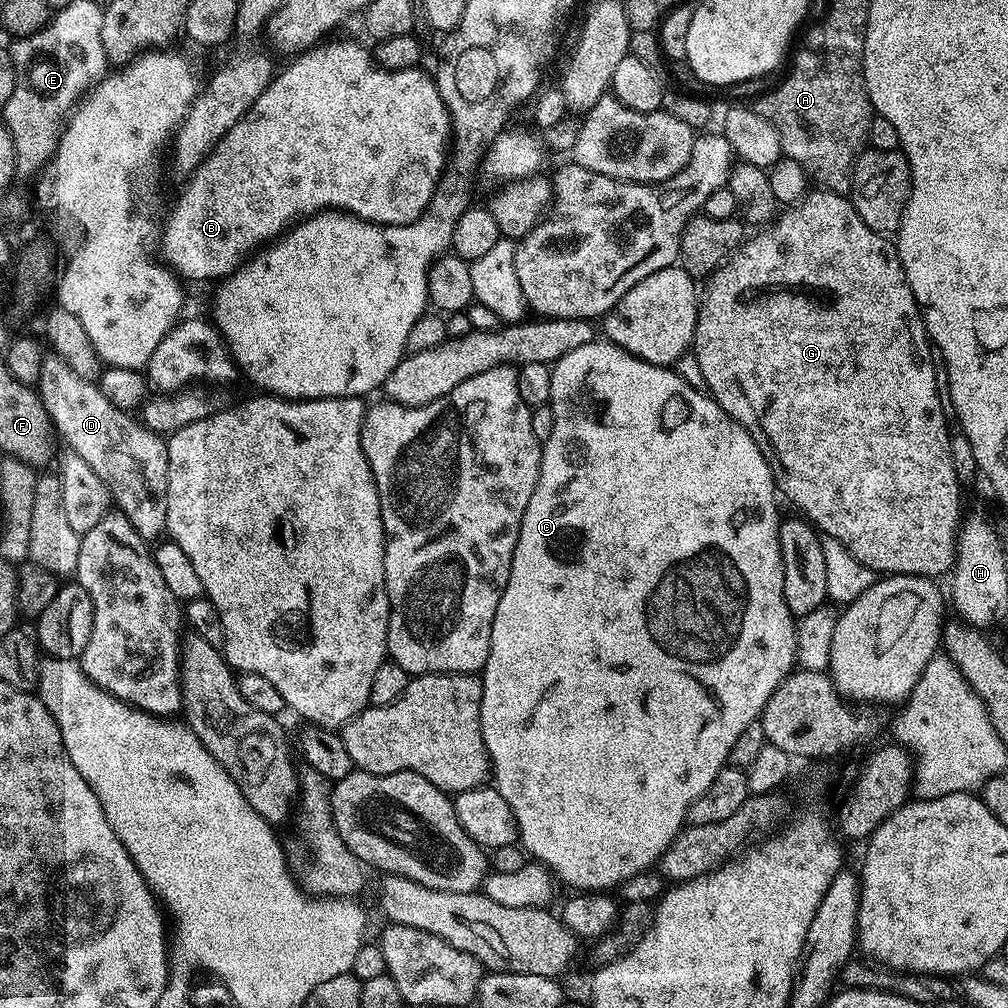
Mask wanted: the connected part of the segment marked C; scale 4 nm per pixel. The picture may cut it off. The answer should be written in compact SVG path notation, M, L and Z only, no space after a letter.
M605 338L591 340L586 346L578 346L578 350L570 350L570 354L556 361L551 365L551 369L550 403L554 410L554 430L550 430L550 438L542 444L538 482L534 486L534 494L530 494L530 506L526 506L526 514L522 514L522 526L518 530L518 542L512 555L510 578L494 614L490 654L482 669L484 689L480 721L494 786L502 794L502 798L510 802L510 808L516 818L518 840L525 853L533 861L550 869L559 879L561 876L572 890L612 890L628 878L651 869L657 863L659 856L672 844L672 839L685 827L690 806L694 806L694 802L698 802L698 798L702 798L702 794L710 790L710 782L714 782L714 778L718 778L720 771L728 764L728 755L730 750L734 750L738 734L742 734L742 730L746 730L750 722L759 720L770 694L774 694L776 687L793 672L796 664L796 620L786 606L784 597L784 555L780 552L782 515L780 516L779 510L776 509L778 489L770 466L762 450L758 450L758 442L754 442L751 434L737 420L730 418L730 414L726 414L726 410L722 410L722 406L718 406L718 402L712 399L707 391L690 386L690 382L683 380L671 367L652 365Z

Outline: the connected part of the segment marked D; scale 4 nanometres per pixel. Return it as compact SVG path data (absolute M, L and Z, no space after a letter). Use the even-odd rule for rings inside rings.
M55 354L44 357L38 395L52 419L57 437L72 447L76 455L73 457L102 478L115 507L123 512L142 539L159 541L168 527L168 445L165 437L151 432L137 417L136 421L132 412L114 406L114 402L100 392L99 383L74 374L68 363Z

